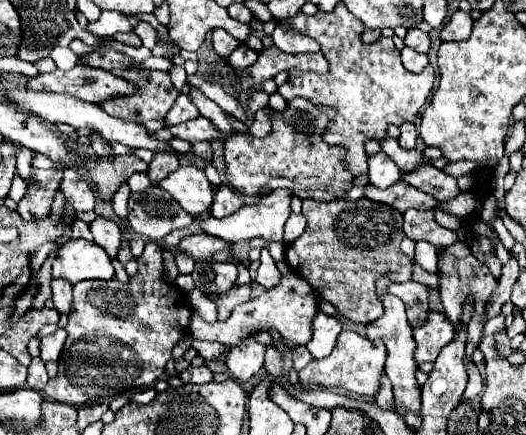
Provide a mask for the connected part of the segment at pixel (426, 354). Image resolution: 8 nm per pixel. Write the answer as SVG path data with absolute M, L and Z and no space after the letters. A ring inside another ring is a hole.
M430 311L430 319L426 321L426 325L414 329L414 339L416 339L416 361L434 363L438 353L454 339L454 329L446 315Z

